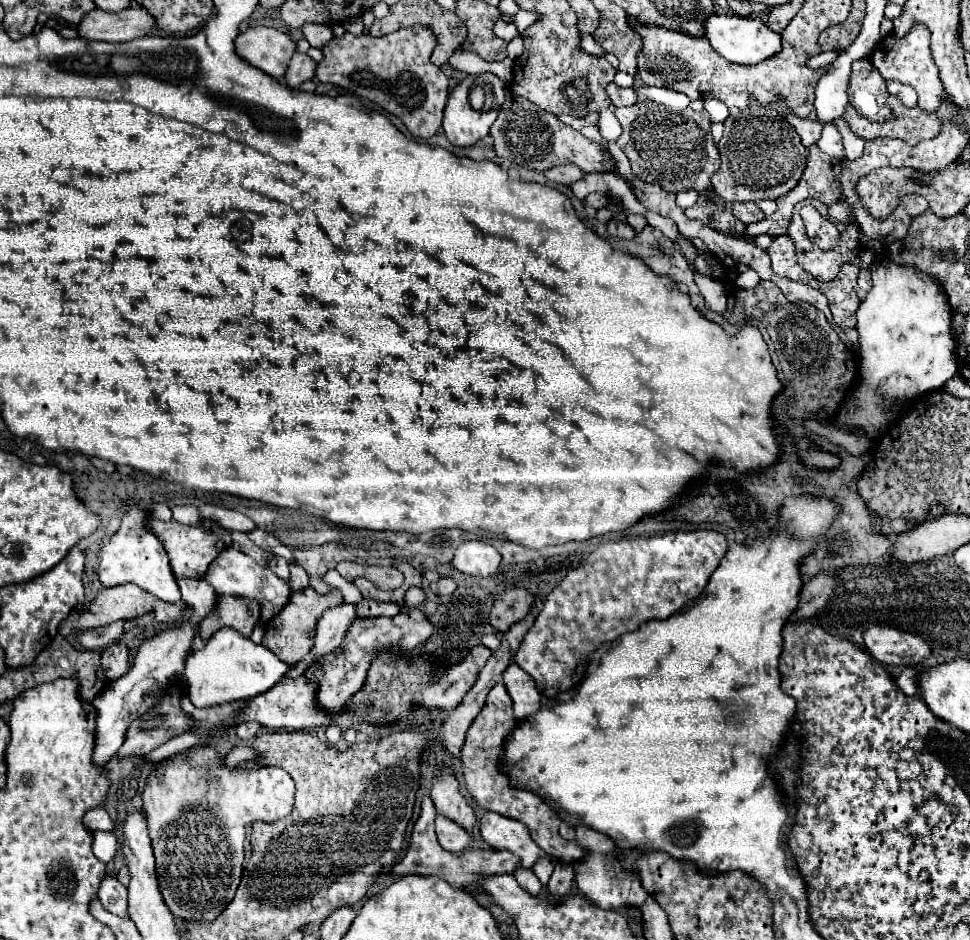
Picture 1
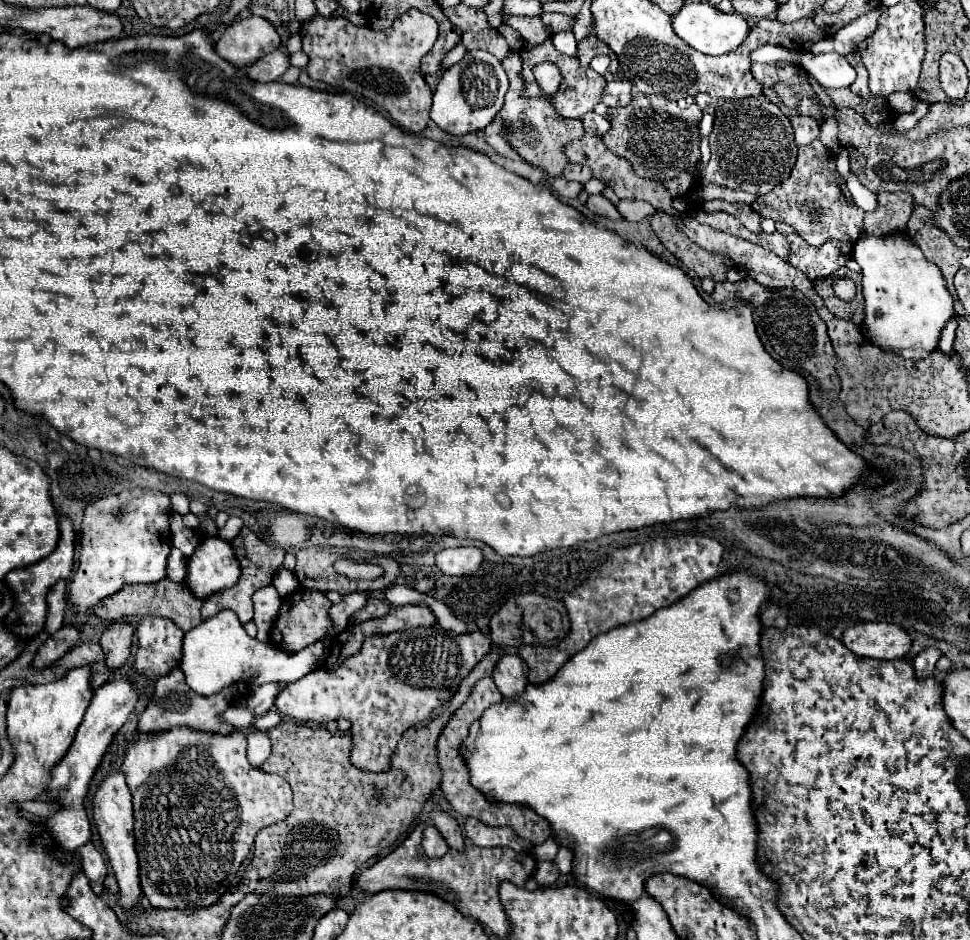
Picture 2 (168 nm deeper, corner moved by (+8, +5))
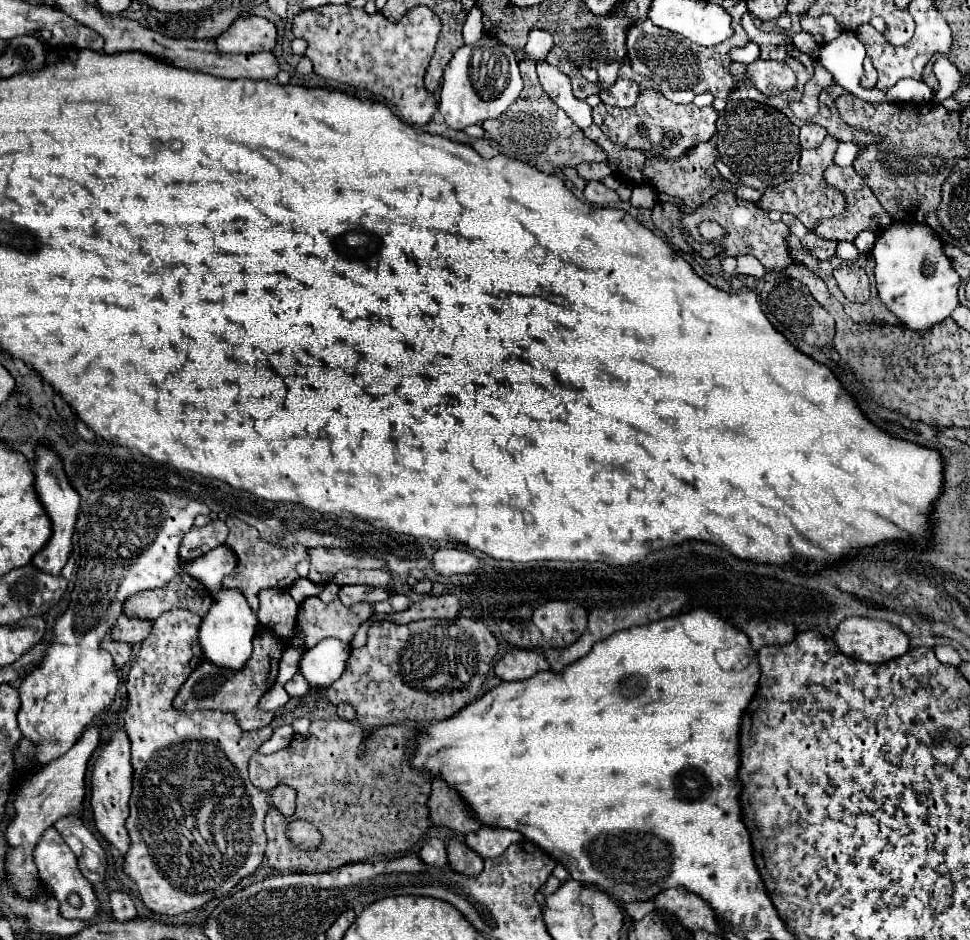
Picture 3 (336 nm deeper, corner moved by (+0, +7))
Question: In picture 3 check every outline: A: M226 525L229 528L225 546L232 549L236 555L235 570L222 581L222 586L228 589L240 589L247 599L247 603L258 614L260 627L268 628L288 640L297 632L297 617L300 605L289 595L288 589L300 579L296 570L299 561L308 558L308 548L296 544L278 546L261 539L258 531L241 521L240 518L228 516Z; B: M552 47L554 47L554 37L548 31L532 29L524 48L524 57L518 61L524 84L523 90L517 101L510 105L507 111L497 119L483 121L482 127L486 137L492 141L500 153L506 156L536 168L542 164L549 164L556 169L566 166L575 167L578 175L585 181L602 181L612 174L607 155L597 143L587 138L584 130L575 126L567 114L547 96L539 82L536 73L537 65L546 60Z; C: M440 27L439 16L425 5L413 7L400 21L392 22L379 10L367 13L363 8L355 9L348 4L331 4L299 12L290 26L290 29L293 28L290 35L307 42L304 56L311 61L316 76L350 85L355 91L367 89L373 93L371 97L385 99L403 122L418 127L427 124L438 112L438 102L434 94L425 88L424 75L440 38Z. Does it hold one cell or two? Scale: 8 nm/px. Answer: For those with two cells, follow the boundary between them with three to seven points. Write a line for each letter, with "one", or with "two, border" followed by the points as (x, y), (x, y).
A: two, border (287, 590), (277, 587), (263, 588), (256, 595), (257, 612)
B: two, border (607, 162), (582, 162), (576, 168)
C: one

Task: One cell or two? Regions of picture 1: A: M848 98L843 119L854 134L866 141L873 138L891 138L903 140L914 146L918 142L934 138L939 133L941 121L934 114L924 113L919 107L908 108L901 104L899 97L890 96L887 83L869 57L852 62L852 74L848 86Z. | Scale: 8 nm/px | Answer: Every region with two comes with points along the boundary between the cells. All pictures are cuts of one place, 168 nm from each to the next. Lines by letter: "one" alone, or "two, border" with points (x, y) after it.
A: two, border (889, 95), (886, 101), (891, 116), (884, 121), (873, 121), (860, 115), (849, 103)

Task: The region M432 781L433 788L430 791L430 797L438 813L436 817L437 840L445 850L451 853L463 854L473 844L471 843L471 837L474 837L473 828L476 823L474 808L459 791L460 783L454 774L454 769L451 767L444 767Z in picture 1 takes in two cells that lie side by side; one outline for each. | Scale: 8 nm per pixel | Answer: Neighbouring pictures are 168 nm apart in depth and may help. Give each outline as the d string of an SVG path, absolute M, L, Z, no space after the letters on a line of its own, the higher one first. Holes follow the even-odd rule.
M444 767L432 781L433 788L430 791L430 797L438 815L452 820L467 833L473 833L476 823L474 808L459 791L460 783L454 774L454 769Z
M445 816L436 817L436 836L441 847L451 853L463 854L468 847L472 846L473 833L467 833L461 826L448 820Z

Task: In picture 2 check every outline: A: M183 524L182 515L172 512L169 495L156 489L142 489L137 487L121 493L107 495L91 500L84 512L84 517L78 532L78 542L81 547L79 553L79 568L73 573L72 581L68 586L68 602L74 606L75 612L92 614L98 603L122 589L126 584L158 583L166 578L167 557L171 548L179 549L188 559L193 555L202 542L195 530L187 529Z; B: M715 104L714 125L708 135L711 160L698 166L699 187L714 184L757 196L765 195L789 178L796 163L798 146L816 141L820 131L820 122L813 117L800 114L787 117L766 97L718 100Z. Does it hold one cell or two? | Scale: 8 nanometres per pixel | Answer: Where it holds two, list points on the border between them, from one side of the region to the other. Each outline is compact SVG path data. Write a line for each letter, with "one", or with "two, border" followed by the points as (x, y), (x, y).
A: two, border (171, 511), (168, 523), (169, 540), (172, 546)
B: two, border (788, 117), (793, 130), (793, 140), (797, 146)

